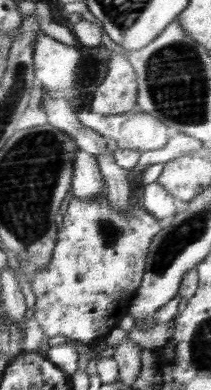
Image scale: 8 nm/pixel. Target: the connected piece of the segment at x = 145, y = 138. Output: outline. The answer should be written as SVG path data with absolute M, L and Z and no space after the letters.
M90 110L79 112L85 126L117 141L119 149L152 151L169 139L167 127L150 114L133 111L122 115L104 115Z

